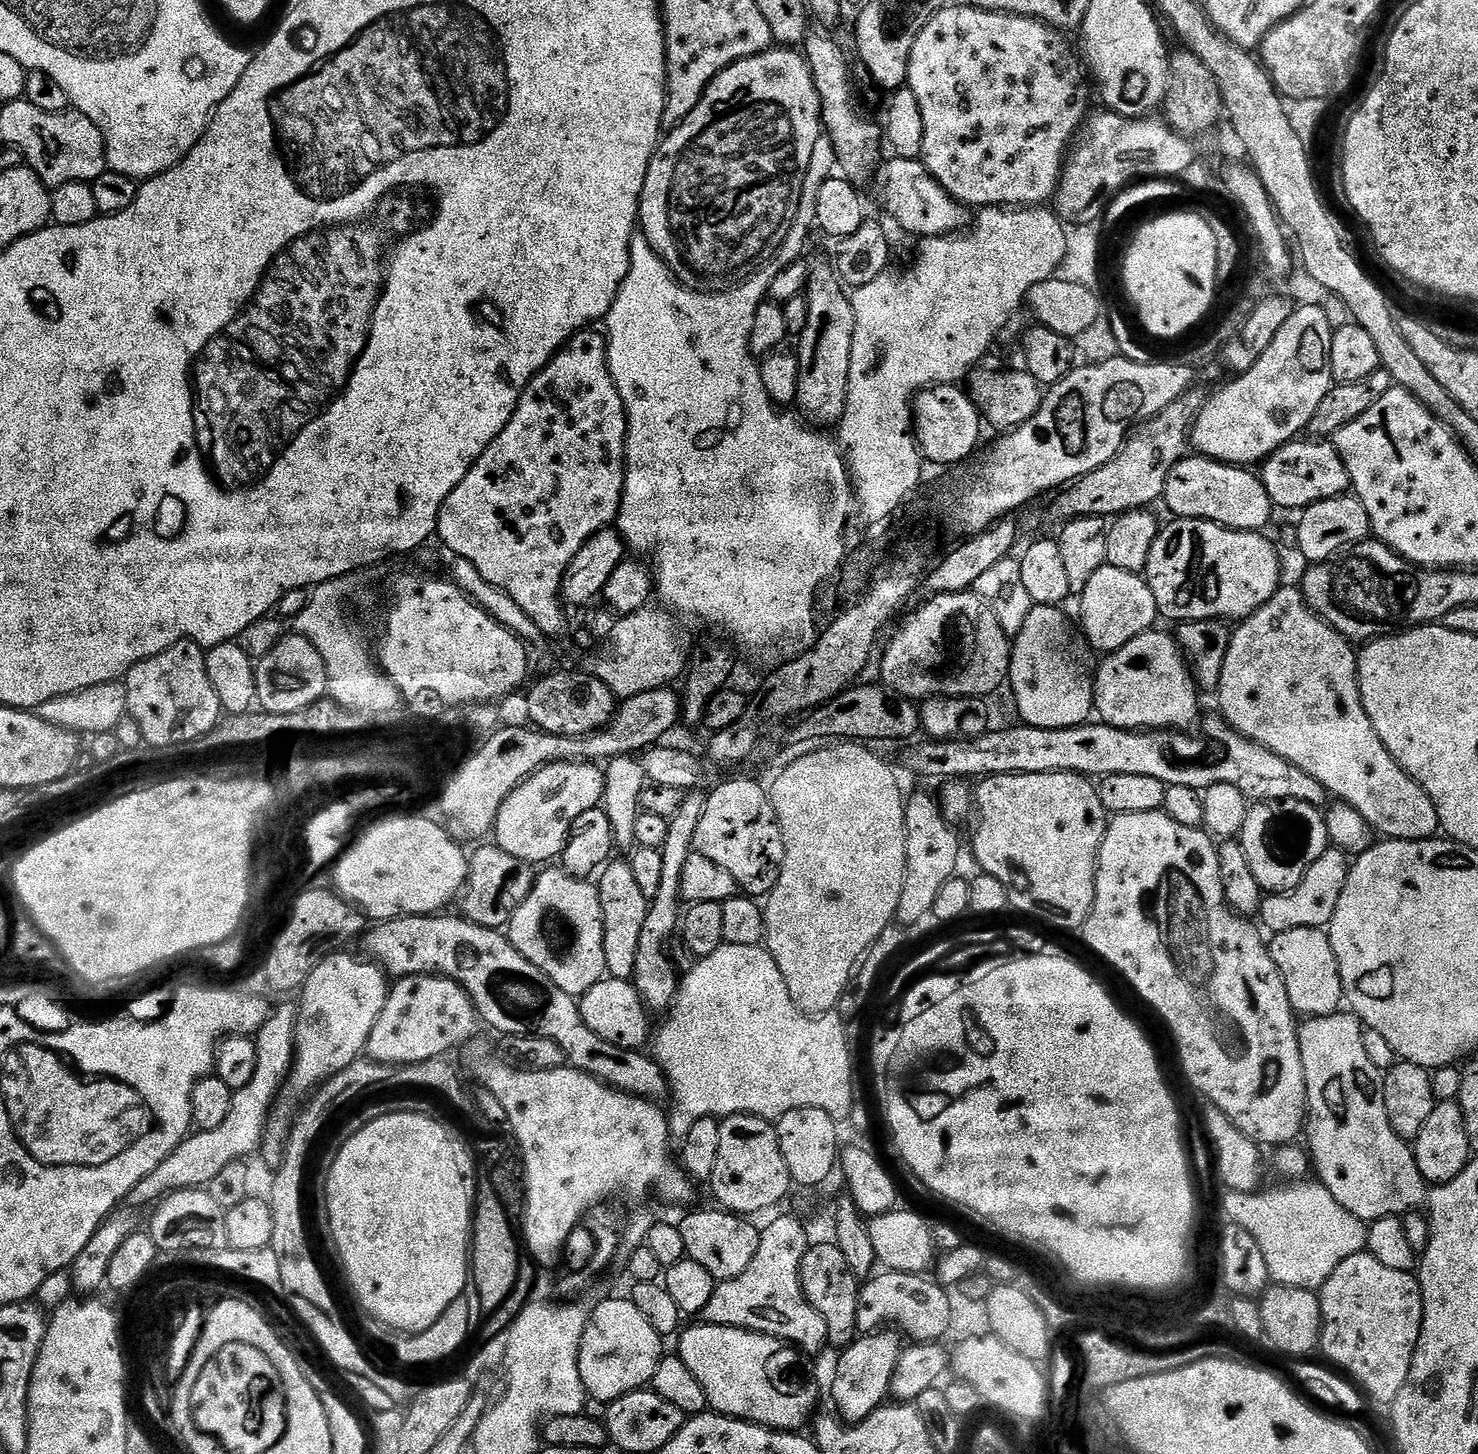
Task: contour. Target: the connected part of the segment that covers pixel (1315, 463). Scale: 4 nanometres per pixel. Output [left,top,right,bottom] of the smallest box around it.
[1260,440,1351,510]

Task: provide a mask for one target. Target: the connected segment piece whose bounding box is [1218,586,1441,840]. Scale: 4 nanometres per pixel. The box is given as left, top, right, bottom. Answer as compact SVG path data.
M1281 586L1275 594L1270 598L1270 602L1266 602L1253 616L1246 620L1239 621L1240 628L1231 633L1228 649L1226 650L1226 662L1222 662L1222 678L1220 679L1220 687L1218 695L1220 695L1219 715L1225 720L1239 736L1244 736L1247 740L1252 740L1255 744L1261 744L1263 748L1269 748L1274 754L1289 760L1294 766L1298 766L1298 770L1306 770L1306 774L1310 774L1310 778L1314 778L1321 786L1326 789L1339 803L1348 804L1358 814L1362 814L1362 818L1375 830L1381 837L1389 840L1430 840L1433 839L1441 831L1440 819L1438 818L1438 810L1434 810L1434 802L1430 802L1430 798L1422 790L1422 786L1418 786L1418 782L1414 782L1411 778L1398 766L1398 762L1386 750L1386 746L1382 742L1382 738L1378 738L1378 734L1374 730L1374 726L1370 722L1370 718L1364 709L1364 703L1360 701L1360 678L1356 675L1356 666L1358 663L1358 652L1355 647L1342 634L1338 634L1338 630L1334 630L1329 624L1317 616L1308 603L1304 600L1303 591L1299 587L1288 588Z

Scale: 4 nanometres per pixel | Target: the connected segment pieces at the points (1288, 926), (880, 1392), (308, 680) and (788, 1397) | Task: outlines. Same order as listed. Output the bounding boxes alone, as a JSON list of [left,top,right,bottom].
[[1259,846,1349,934],[832,1330,902,1425],[256,635,330,715],[678,1323,820,1432]]

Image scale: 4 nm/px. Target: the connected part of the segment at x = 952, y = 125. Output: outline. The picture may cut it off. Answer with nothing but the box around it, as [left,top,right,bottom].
[907,6,1090,210]

